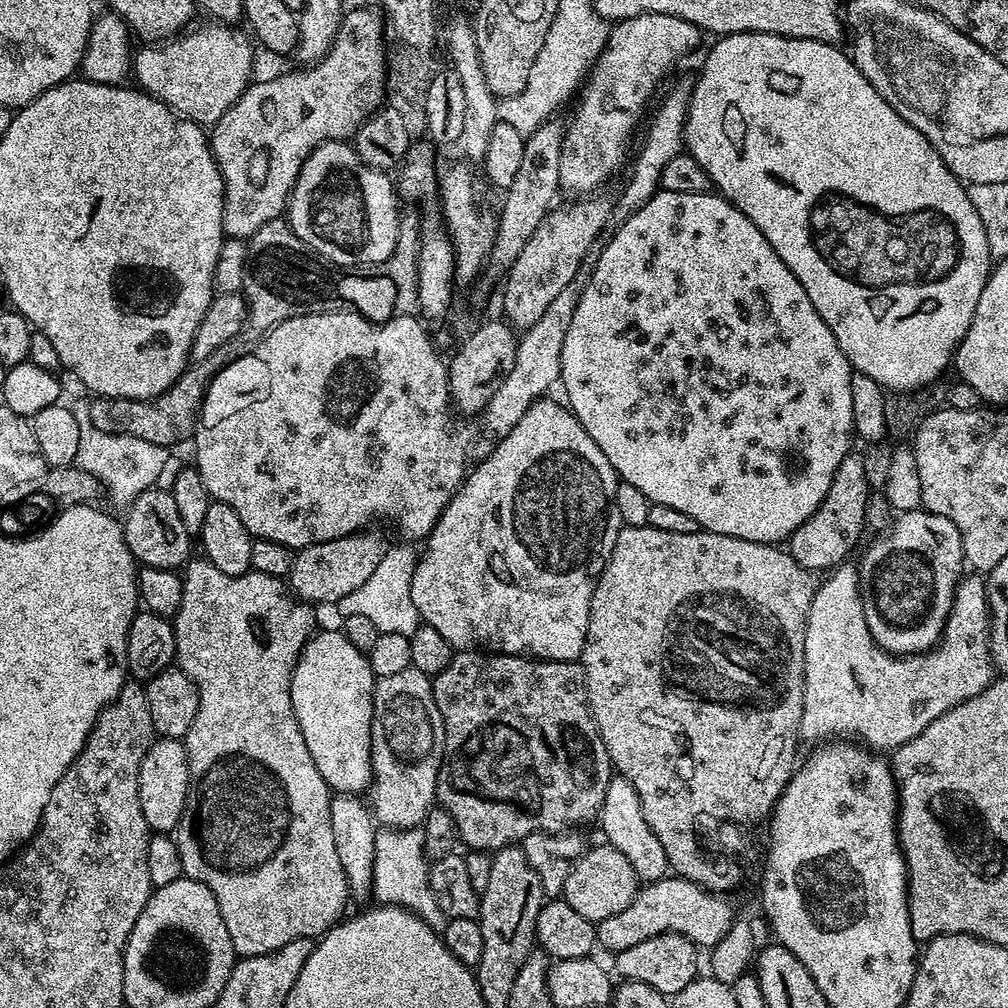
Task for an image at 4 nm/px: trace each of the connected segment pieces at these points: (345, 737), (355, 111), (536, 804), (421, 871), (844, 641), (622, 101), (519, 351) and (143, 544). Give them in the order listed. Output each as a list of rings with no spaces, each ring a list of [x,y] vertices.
[[[317,631],[309,638],[292,671],[292,709],[298,718],[306,750],[318,766],[318,774],[336,794],[360,794],[372,782],[372,690],[374,677],[367,655],[344,636],[343,631]]]
[[[349,7],[332,48],[316,64],[301,67],[301,72],[276,76],[273,80],[257,79],[249,83],[219,122],[211,125],[212,153],[224,179],[222,226],[225,237],[253,236],[259,228],[266,226],[266,222],[283,217],[288,207],[288,196],[300,177],[300,167],[310,153],[328,140],[347,141],[352,138],[369,115],[385,103],[384,32],[386,36],[386,20],[379,7]]]
[[[460,650],[453,655],[450,666],[431,677],[431,681],[434,702],[438,702],[438,710],[444,723],[444,761],[436,783],[435,803],[451,814],[456,824],[459,843],[465,844],[465,849],[492,854],[501,848],[519,845],[531,832],[563,834],[569,830],[579,829],[579,824],[588,824],[591,820],[593,823],[599,817],[602,798],[606,798],[606,786],[610,786],[614,769],[600,737],[596,719],[592,717],[592,710],[588,706],[583,663],[505,656],[493,654],[488,650]]]
[[[419,827],[408,829],[379,829],[374,846],[373,899],[384,906],[407,908],[422,917],[435,932],[443,933],[449,915],[438,903],[429,886],[430,862],[425,852],[425,833]]]
[[[845,562],[831,569],[827,573],[828,581],[817,587],[810,602],[804,635],[804,713],[800,719],[800,740],[828,742],[848,734],[850,736],[847,737],[857,741],[865,740],[860,742],[869,749],[895,750],[910,742],[910,738],[922,734],[922,730],[926,730],[934,718],[946,714],[946,710],[982,694],[982,690],[986,690],[994,679],[994,665],[988,652],[988,594],[985,581],[979,575],[968,575],[961,579],[956,588],[952,613],[948,615],[939,645],[929,648],[927,652],[893,654],[876,645],[876,639],[870,634],[870,626],[866,626],[857,565]]]
[[[647,12],[646,14],[638,14],[634,18],[626,18],[625,20],[613,23],[608,33],[608,41],[606,46],[602,50],[602,54],[596,59],[596,63],[592,65],[591,72],[588,73],[582,87],[578,92],[578,99],[580,101],[576,104],[576,109],[572,112],[572,121],[567,121],[564,130],[564,141],[562,142],[562,162],[560,163],[560,187],[565,193],[569,192],[569,197],[572,198],[584,198],[589,194],[596,194],[601,191],[600,188],[620,167],[627,165],[630,160],[630,152],[628,156],[628,147],[632,144],[632,135],[636,132],[636,127],[640,124],[640,119],[644,116],[644,107],[648,104],[648,99],[652,96],[652,91],[663,82],[668,76],[668,71],[687,54],[691,48],[696,48],[700,44],[700,36],[702,37],[701,29],[696,25],[683,20],[678,16],[671,16],[670,14],[654,14],[653,12]]]
[[[603,235],[594,238],[590,242],[590,248],[583,255],[582,263],[574,277],[570,278],[570,283],[546,306],[546,311],[542,313],[542,318],[534,322],[534,326],[523,329],[516,345],[516,357],[514,366],[506,378],[500,380],[498,390],[494,390],[494,398],[484,407],[482,419],[484,419],[484,436],[475,437],[474,452],[477,457],[483,458],[491,454],[497,442],[506,438],[514,426],[518,426],[518,418],[526,412],[529,405],[536,399],[543,397],[544,392],[560,378],[560,359],[562,358],[562,342],[566,342],[566,330],[570,330],[570,318],[574,318],[574,310],[578,310],[578,299],[581,298],[586,286],[589,285],[593,276],[594,267],[598,264],[598,258],[602,254],[606,243]]]
[[[167,487],[148,488],[136,496],[134,503],[127,505],[128,517],[123,517],[126,546],[132,556],[146,568],[183,569],[193,555],[190,533],[182,526],[182,514],[174,503],[171,491]]]

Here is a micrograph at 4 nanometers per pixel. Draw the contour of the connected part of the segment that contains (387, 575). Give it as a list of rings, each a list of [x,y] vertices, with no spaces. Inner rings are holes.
[[[400,542],[397,548],[396,545],[389,547],[382,562],[378,562],[378,567],[374,569],[374,574],[370,574],[370,579],[363,586],[358,586],[358,590],[346,594],[346,598],[338,602],[339,615],[345,617],[350,614],[363,614],[365,618],[370,618],[370,622],[374,622],[374,626],[378,626],[380,633],[412,636],[414,630],[422,623],[418,610],[414,606],[414,598],[410,594],[418,559],[417,549],[415,552],[412,548],[415,547],[408,542]]]

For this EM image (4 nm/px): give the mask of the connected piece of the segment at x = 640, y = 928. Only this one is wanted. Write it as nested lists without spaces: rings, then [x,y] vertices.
[[[669,874],[662,880],[645,883],[637,891],[630,906],[626,906],[626,910],[618,910],[618,914],[610,914],[610,918],[599,921],[596,924],[597,945],[601,949],[605,948],[609,954],[615,954],[622,950],[630,950],[630,946],[638,946],[638,942],[646,942],[646,938],[652,938],[663,932],[677,932],[701,949],[711,950],[726,940],[734,919],[734,908],[732,912],[731,906],[724,900],[727,899],[719,892],[709,892],[700,884],[685,880],[682,876]]]

